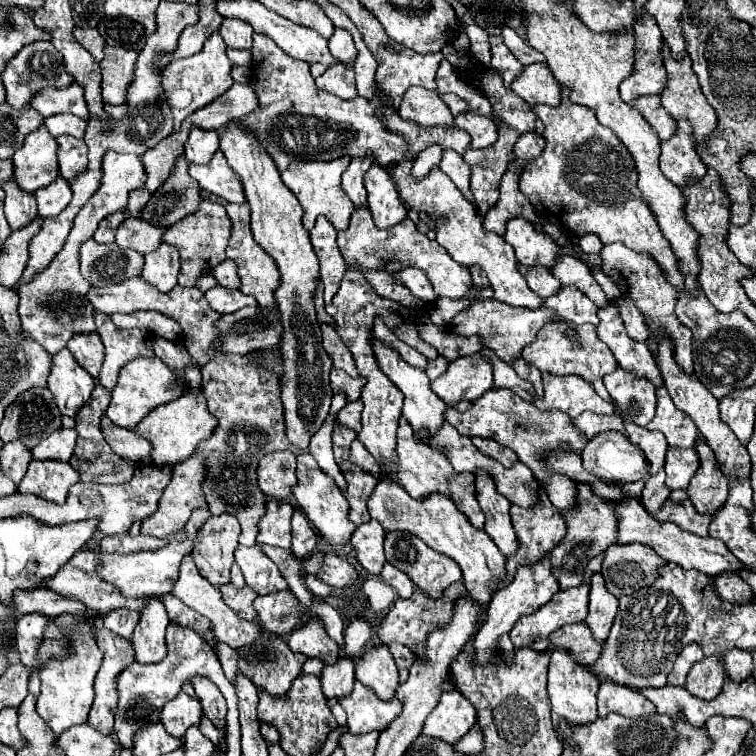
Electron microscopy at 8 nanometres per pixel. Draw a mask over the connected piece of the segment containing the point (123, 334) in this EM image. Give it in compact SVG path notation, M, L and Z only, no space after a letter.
M96 313L96 329L102 337L102 343L106 347L106 357L104 365L98 375L98 383L106 389L112 391L118 379L118 371L124 363L136 359L136 357L152 357L152 335L142 331L142 329L116 329L116 325L110 321L108 315Z

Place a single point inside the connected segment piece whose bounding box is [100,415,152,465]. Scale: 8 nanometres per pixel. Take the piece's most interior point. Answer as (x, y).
(127, 444)

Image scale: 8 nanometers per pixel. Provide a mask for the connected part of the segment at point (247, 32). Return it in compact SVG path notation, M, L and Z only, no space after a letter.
M224 19L220 25L220 35L224 37L228 47L234 49L250 49L252 47L254 29L250 23L242 23L240 19Z

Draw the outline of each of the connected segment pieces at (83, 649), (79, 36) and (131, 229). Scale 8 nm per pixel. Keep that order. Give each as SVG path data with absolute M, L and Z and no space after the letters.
M76 633L72 639L72 655L68 659L52 659L40 673L42 693L38 697L38 715L48 723L48 727L60 735L66 727L86 723L88 711L94 699L94 677L102 663L102 651L98 649L92 635Z
M74 27L74 37L76 37L76 41L84 47L84 49L88 49L94 57L96 57L96 61L102 61L102 55L104 55L104 39L102 39L102 35L96 31L96 29L92 29L92 27Z
M128 217L116 233L116 245L122 249L134 249L134 251L146 255L146 253L152 253L154 249L158 249L158 245L162 243L164 231L166 231L164 227L156 227L148 221Z

